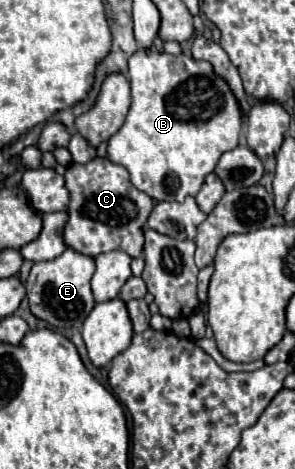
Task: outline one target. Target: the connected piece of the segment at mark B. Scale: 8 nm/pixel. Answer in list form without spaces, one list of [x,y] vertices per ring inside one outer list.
[[[151,46],[151,48],[141,48],[141,50],[137,50],[137,52],[129,58],[129,74],[127,74],[127,76],[129,76],[129,82],[131,82],[131,98],[133,98],[133,102],[131,102],[131,110],[129,110],[129,114],[127,114],[123,126],[121,126],[119,132],[113,134],[111,140],[109,140],[109,146],[107,146],[107,156],[109,156],[109,160],[111,160],[113,164],[125,166],[125,168],[129,170],[129,174],[131,174],[133,186],[139,188],[141,192],[149,194],[151,198],[159,200],[159,202],[163,202],[163,200],[177,200],[177,202],[181,202],[181,200],[185,200],[187,196],[195,196],[195,194],[201,190],[201,184],[203,184],[205,176],[211,174],[213,168],[217,166],[217,160],[221,158],[221,154],[227,152],[227,150],[237,148],[237,144],[239,144],[239,134],[241,134],[241,126],[243,126],[243,110],[241,110],[239,100],[235,98],[233,90],[229,88],[229,84],[227,84],[221,76],[217,76],[217,74],[213,72],[213,66],[211,66],[209,62],[205,62],[205,60],[193,60],[191,56],[185,56],[185,54],[177,54],[177,56],[165,54],[165,52],[159,52],[159,50],[153,48],[153,46]]]

